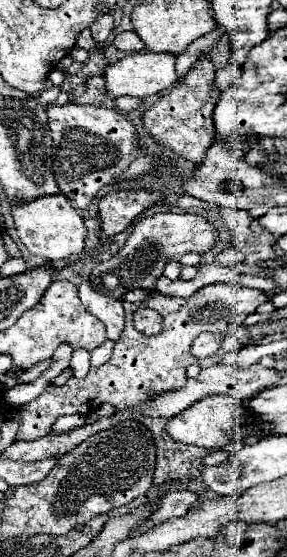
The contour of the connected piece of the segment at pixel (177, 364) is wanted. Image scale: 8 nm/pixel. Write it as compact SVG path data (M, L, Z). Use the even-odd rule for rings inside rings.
M211 284L201 288L189 298L173 298L165 296L157 290L153 290L147 300L143 302L123 302L125 308L125 330L121 338L115 342L115 350L109 364L91 368L85 380L69 378L65 386L47 386L45 392L29 402L21 414L23 422L17 432L17 440L37 440L41 436L47 436L51 432L51 426L59 416L65 414L81 414L87 416L89 412L97 410L101 404L109 402L117 410L131 408L139 402L145 402L147 398L161 394L165 390L177 390L187 382L185 370L191 364L197 364L201 368L217 364L223 360L223 344L217 352L217 356L197 360L191 356L191 344L201 332L221 332L225 334L225 350L239 350L243 344L235 338L227 338L229 330L233 326L241 326L249 314L257 310L257 306L269 302L271 296L257 292L253 288L245 288L241 284ZM139 306L153 308L163 318L163 332L157 336L143 336L133 328L133 312Z

